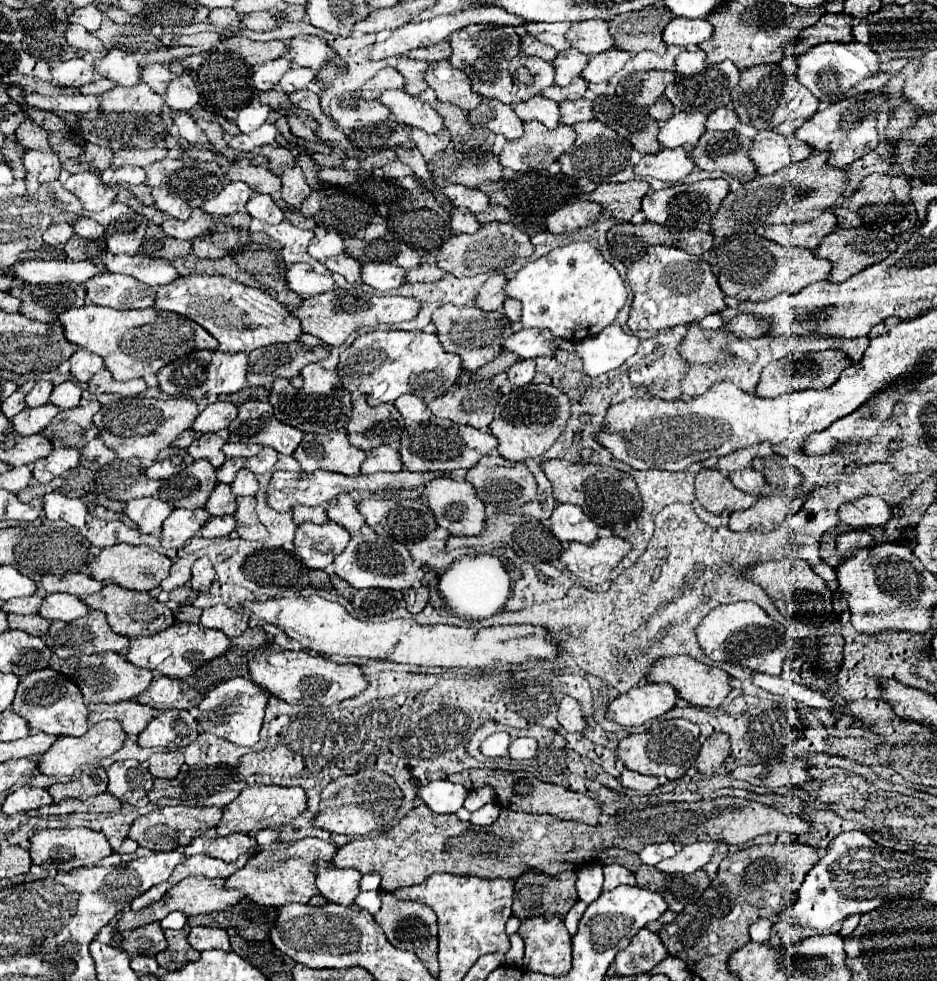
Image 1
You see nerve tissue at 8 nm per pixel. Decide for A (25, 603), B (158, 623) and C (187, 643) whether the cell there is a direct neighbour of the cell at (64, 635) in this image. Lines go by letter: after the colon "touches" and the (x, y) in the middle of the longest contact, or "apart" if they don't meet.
A: apart
B: touches (109, 623)
C: touches (128, 646)

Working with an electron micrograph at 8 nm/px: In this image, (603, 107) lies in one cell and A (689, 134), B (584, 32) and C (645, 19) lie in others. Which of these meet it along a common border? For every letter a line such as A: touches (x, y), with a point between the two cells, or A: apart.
A: touches (657, 136)
B: apart
C: apart

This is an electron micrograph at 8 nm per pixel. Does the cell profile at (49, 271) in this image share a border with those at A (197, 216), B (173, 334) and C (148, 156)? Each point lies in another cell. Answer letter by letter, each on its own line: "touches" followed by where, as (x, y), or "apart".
A: apart
B: apart
C: apart

